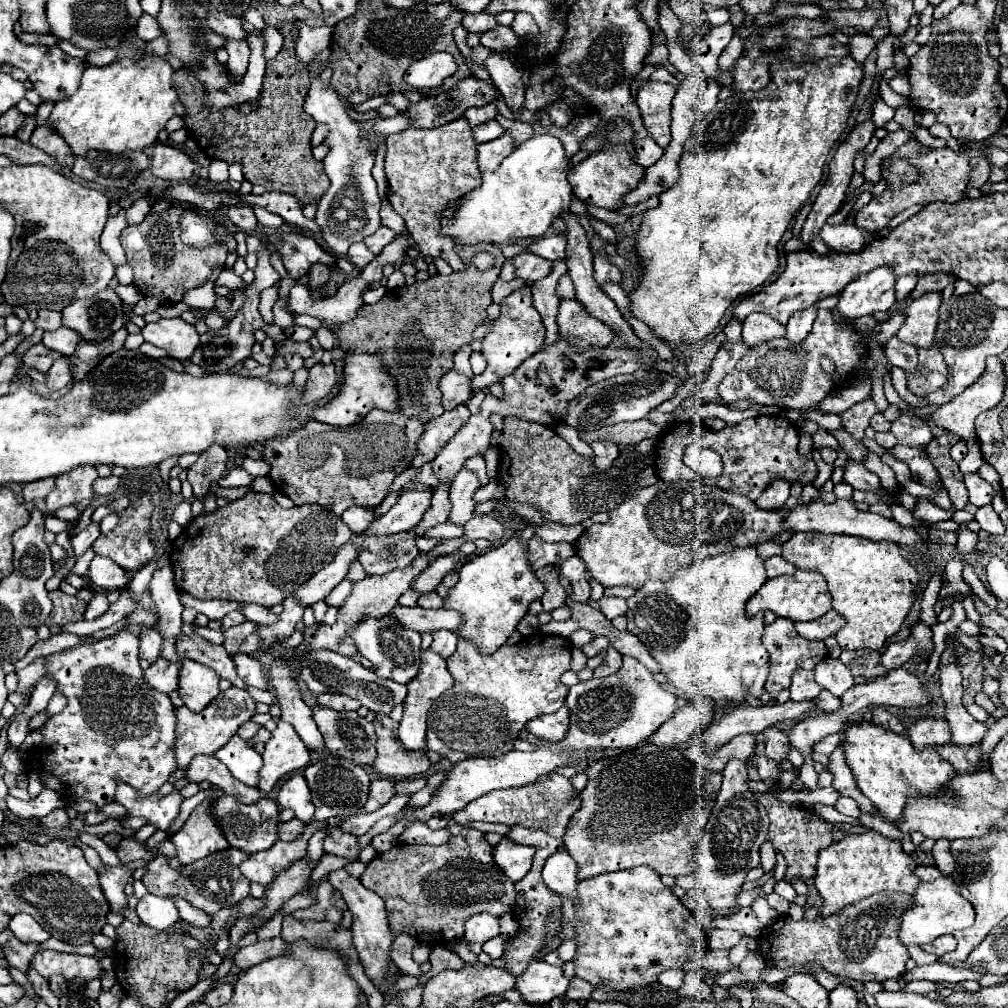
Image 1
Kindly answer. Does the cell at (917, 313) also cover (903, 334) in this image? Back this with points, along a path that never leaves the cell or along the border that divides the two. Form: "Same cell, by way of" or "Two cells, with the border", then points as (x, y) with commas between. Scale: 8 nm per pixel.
Same cell, by way of (913, 324)

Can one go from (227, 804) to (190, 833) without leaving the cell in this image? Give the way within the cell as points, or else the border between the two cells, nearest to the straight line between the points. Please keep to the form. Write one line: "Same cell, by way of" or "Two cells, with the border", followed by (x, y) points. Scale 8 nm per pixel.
Two cells, with the border (214, 799), (213, 803), (210, 804), (209, 812), (216, 820), (229, 846)

